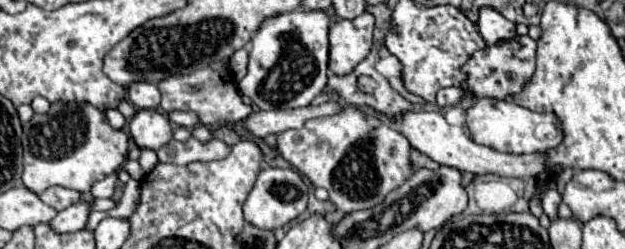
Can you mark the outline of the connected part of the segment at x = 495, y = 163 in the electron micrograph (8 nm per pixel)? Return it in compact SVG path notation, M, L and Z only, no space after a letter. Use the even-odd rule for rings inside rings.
M408 112L404 114L402 120L390 120L386 116L382 116L382 120L386 120L386 124L390 124L394 130L402 132L410 140L414 150L430 156L438 164L452 166L462 172L534 180L544 170L544 154L506 154L506 152L496 152L494 148L474 144L464 128L450 126L440 112Z

